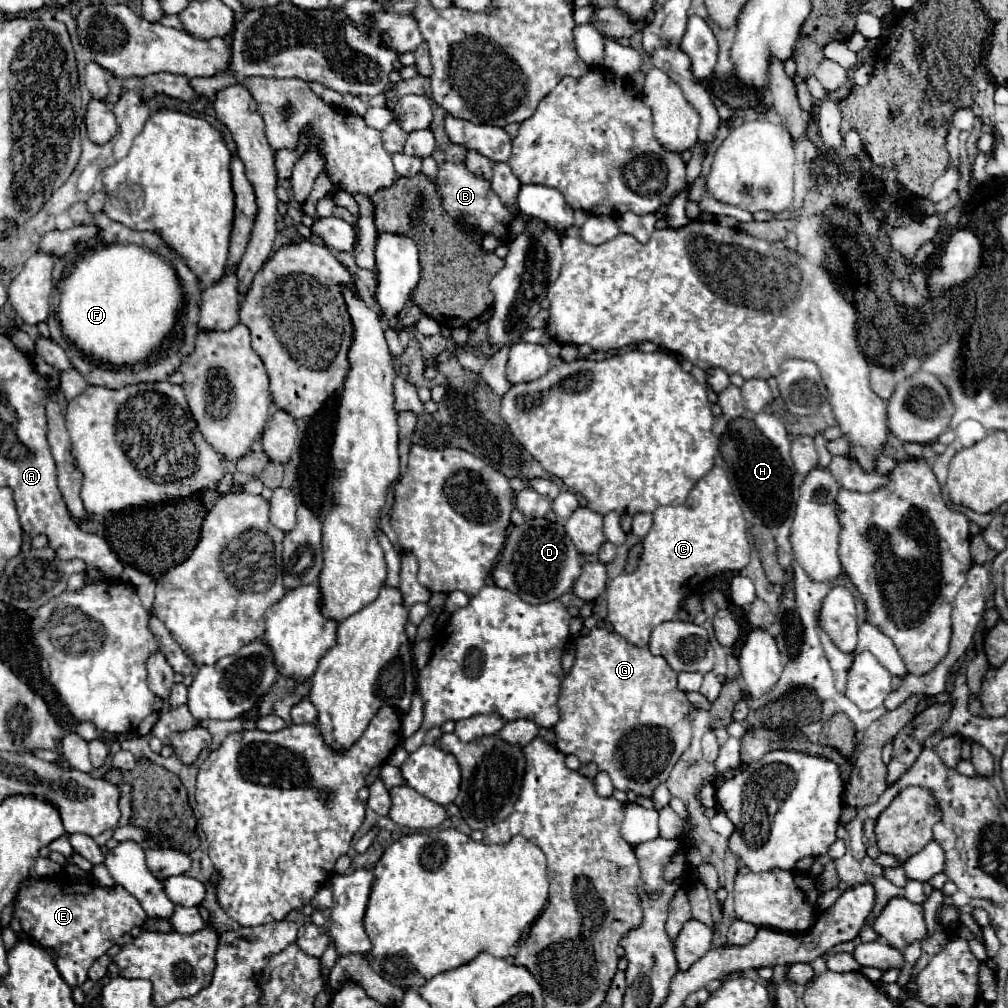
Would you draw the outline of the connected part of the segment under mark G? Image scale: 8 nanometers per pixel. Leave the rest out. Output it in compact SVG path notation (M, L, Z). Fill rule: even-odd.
M602 626L588 630L576 640L576 660L562 680L558 698L560 720L556 722L556 746L564 754L574 754L582 764L594 762L598 770L608 772L614 788L632 790L634 794L652 796L654 788L670 776L676 760L690 746L690 702L676 686L676 672L662 656L654 656L648 646L634 646L618 632Z

